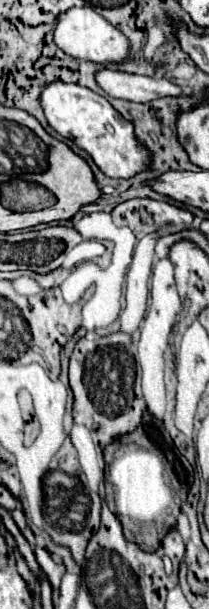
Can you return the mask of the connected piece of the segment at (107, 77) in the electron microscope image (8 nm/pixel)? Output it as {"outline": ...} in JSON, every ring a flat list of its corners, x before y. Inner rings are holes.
{"outline":[[102,69,96,75,96,81,110,97,126,99,126,101,148,103,148,101,162,99,162,97,182,97,184,95,184,91,176,83,168,81,166,77,142,77,142,75]]}

